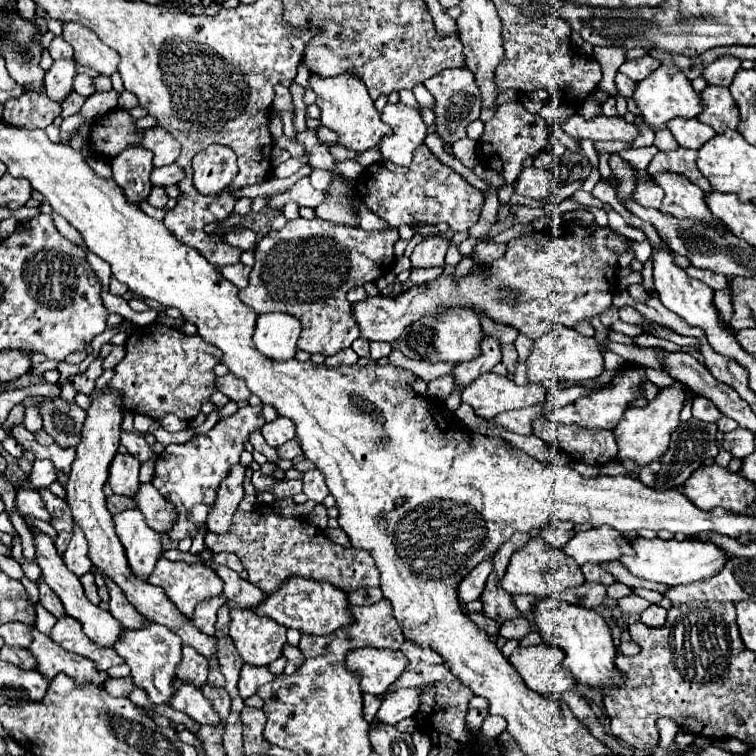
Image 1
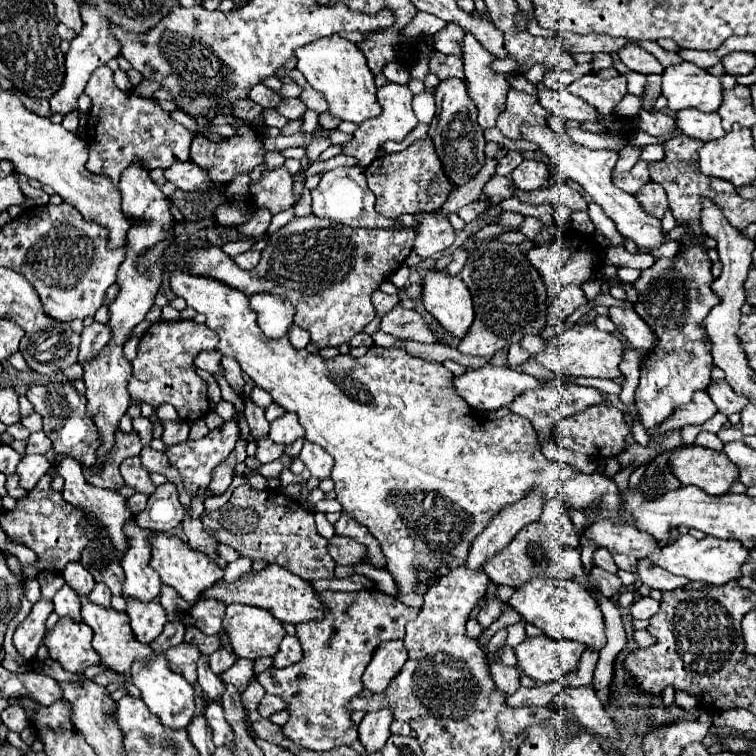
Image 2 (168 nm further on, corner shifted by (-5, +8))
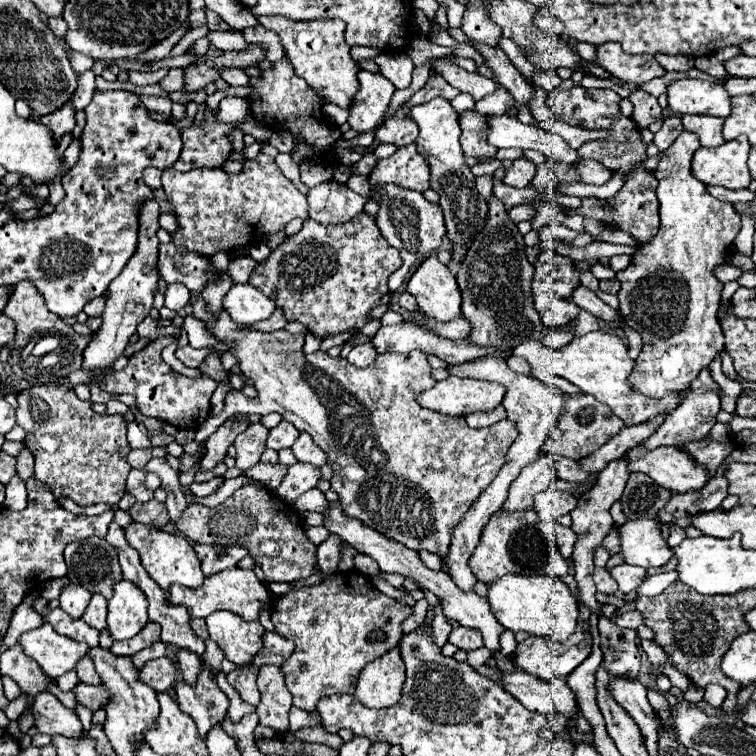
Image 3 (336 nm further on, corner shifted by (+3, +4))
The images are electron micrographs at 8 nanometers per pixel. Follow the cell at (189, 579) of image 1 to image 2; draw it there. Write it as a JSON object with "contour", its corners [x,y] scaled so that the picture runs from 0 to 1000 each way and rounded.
{"contour":[[[206,704],[201,709],[201,722],[204,722],[204,730],[201,730],[198,749],[209,757],[214,772],[228,775],[249,799],[259,799],[267,788],[265,783],[280,778],[296,762],[296,754],[288,751],[280,741],[275,741],[275,735],[249,725],[249,720],[241,717],[238,712],[233,712],[233,709],[220,709],[220,706]]]}

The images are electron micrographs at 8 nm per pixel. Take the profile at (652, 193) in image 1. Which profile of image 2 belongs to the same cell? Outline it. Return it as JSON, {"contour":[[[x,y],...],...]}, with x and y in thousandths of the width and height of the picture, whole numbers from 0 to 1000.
{"contour":[[[841,214],[841,220],[825,230],[812,230],[810,233],[812,243],[817,249],[823,249],[831,257],[844,257],[857,241],[860,241],[860,230],[857,230],[857,217],[854,214]]]}

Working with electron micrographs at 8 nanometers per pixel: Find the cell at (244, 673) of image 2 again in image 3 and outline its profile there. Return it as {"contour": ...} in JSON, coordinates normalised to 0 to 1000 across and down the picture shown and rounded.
{"contour":[[[270,884],[262,892],[262,899],[254,905],[246,905],[243,899],[233,902],[230,907],[233,929],[235,934],[254,947],[266,976],[271,976],[275,967],[296,950],[296,937],[302,937],[302,923],[288,910],[288,905],[280,905],[278,889]]]}

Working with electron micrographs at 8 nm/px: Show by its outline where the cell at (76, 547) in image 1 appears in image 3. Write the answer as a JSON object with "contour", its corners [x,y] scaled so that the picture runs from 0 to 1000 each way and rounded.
{"contour":[[[93,772],[79,786],[79,804],[85,810],[90,810],[95,817],[106,817],[111,812],[111,807],[114,807],[116,796],[119,796],[119,788],[122,786],[116,786],[111,778]]]}

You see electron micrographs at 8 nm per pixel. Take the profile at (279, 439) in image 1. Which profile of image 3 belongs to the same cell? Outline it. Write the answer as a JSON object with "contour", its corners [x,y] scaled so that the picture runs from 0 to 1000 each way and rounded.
{"contour":[[[373,556],[365,566],[357,569],[357,577],[354,577],[354,585],[352,590],[360,593],[360,595],[373,595],[373,593],[384,593],[389,587],[389,582],[394,579],[394,569],[389,566],[389,561]]]}

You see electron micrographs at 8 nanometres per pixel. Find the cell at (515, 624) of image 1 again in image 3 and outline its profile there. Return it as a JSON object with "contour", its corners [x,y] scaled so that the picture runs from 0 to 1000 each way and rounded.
{"contour":[[[635,857],[635,860],[627,860],[627,862],[619,862],[619,878],[624,884],[635,884],[646,870],[651,870],[651,865],[643,860],[643,857]]]}

